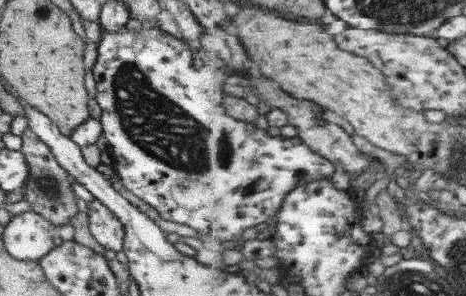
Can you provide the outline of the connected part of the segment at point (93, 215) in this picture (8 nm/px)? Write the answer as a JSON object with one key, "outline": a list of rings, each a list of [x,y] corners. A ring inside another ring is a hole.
{"outline":[[[99,200],[87,204],[89,230],[101,246],[107,250],[123,250],[125,230],[121,221]]]}

